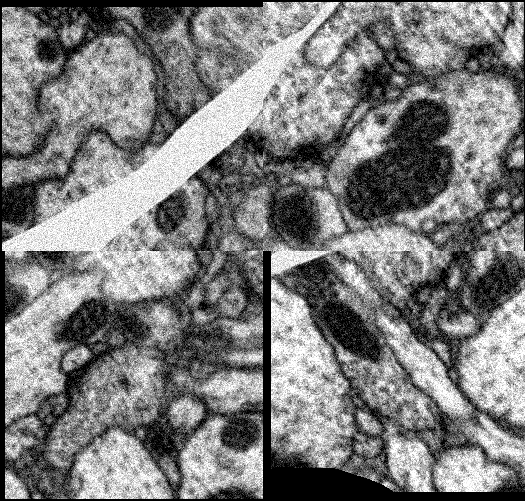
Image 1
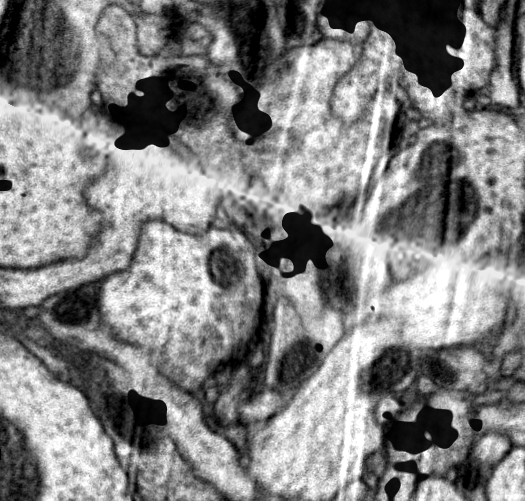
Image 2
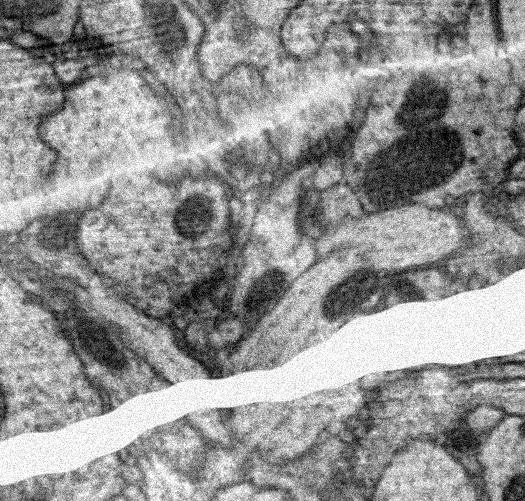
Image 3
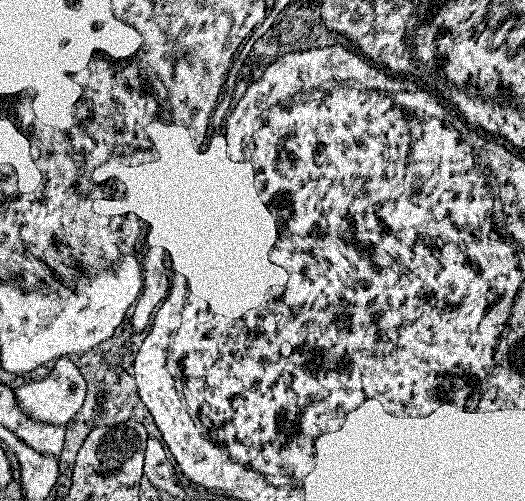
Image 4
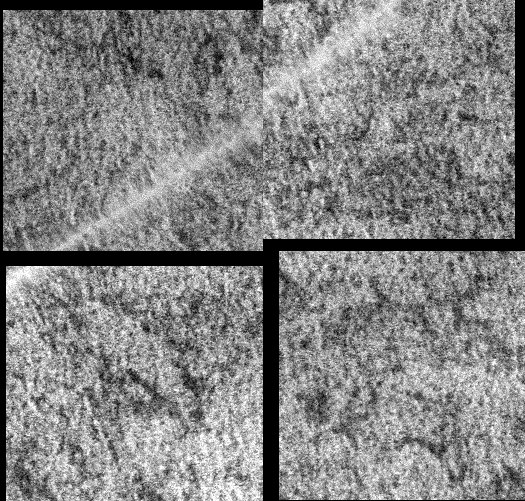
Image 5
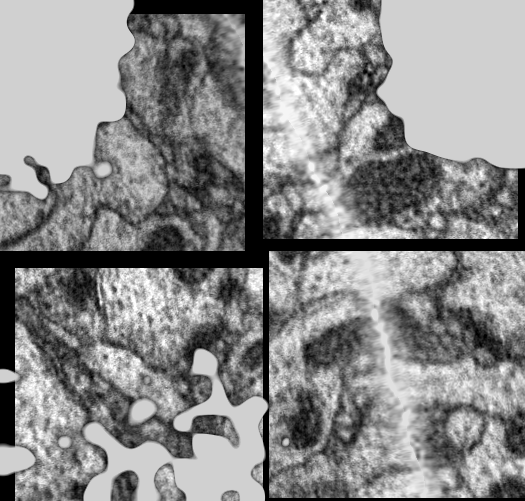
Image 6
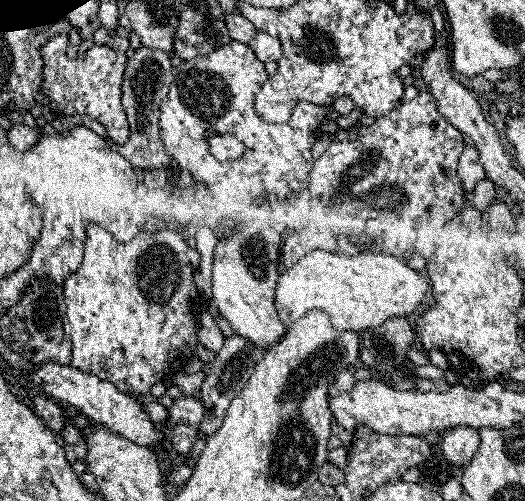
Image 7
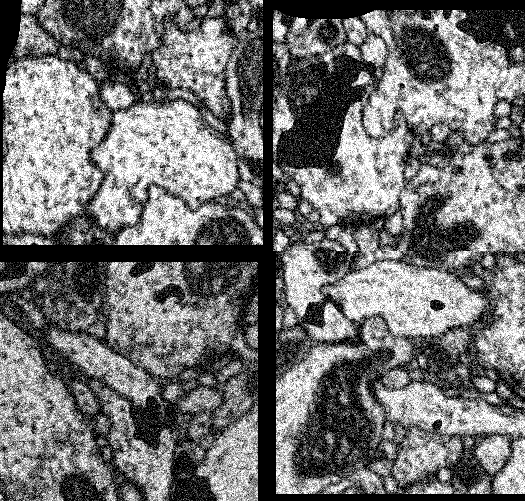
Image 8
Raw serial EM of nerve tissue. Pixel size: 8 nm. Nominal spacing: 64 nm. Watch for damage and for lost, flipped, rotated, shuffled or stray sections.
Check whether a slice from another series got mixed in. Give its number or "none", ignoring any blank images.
4

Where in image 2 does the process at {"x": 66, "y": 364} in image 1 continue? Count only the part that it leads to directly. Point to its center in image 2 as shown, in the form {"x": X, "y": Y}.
{"x": 390, "y": 405}

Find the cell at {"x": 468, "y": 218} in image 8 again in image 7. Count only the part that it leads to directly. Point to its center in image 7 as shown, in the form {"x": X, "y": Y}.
{"x": 397, "y": 178}

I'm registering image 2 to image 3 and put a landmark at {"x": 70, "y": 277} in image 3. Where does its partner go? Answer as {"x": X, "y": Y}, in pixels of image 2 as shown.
{"x": 97, "y": 351}

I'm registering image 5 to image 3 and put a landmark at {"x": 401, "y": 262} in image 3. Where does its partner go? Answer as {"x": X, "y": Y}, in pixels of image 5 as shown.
{"x": 417, "y": 295}

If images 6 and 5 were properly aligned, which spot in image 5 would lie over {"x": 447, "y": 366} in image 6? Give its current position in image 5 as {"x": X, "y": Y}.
{"x": 460, "y": 371}

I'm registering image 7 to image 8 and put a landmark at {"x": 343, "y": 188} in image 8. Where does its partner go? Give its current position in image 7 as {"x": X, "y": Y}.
{"x": 243, "y": 167}

